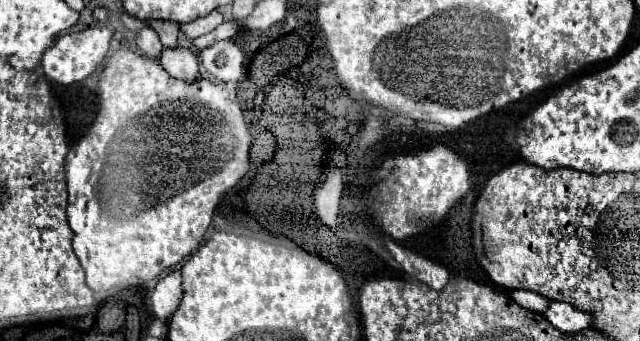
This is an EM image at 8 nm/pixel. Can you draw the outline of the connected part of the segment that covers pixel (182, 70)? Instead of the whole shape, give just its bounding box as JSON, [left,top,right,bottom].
[160,47,200,81]

